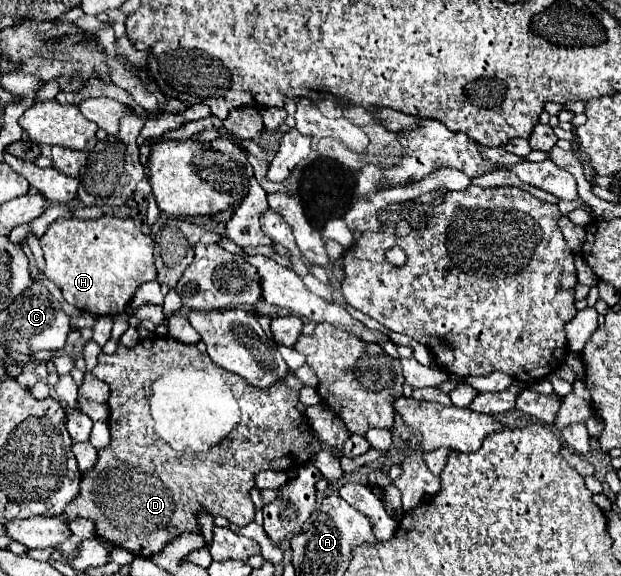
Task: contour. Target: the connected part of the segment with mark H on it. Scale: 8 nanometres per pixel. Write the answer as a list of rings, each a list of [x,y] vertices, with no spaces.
[[[100,216],[96,220],[58,218],[42,236],[46,278],[64,294],[66,302],[92,314],[116,316],[126,312],[136,290],[156,278],[154,240],[132,220]]]

